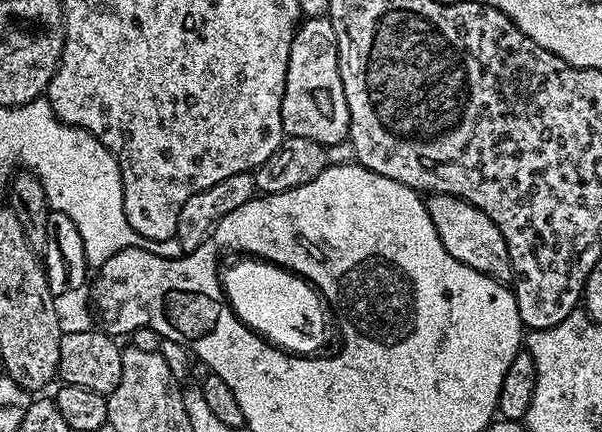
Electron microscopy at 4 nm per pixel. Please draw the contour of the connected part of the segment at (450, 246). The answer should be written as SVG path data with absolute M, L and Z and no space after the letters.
M446 194L432 195L427 205L431 224L435 224L435 232L439 232L439 240L443 240L443 248L448 254L467 264L467 268L475 268L475 272L483 272L497 282L508 283L512 279L513 265L503 232L499 232L495 220L491 220L487 212L475 208L475 204L465 202L462 198Z

